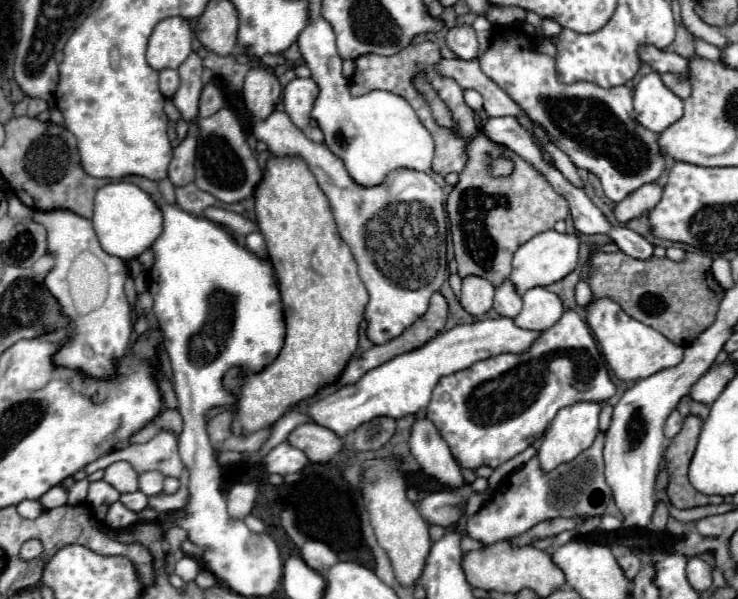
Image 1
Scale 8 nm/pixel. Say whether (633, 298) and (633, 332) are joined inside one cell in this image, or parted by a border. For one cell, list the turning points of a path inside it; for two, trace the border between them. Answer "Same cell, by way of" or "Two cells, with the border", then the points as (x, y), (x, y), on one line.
Two cells, with the border (606, 298), (617, 303), (630, 317), (633, 317), (635, 322), (644, 323), (644, 325), (652, 327), (652, 329), (661, 334)

